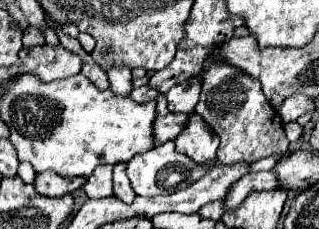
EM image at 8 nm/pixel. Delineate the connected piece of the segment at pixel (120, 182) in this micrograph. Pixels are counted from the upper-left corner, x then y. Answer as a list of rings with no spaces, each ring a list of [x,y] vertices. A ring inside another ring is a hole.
[[[118,163],[114,165],[114,197],[118,197],[124,203],[134,201],[136,193],[130,189],[130,181],[126,177],[126,165]]]

